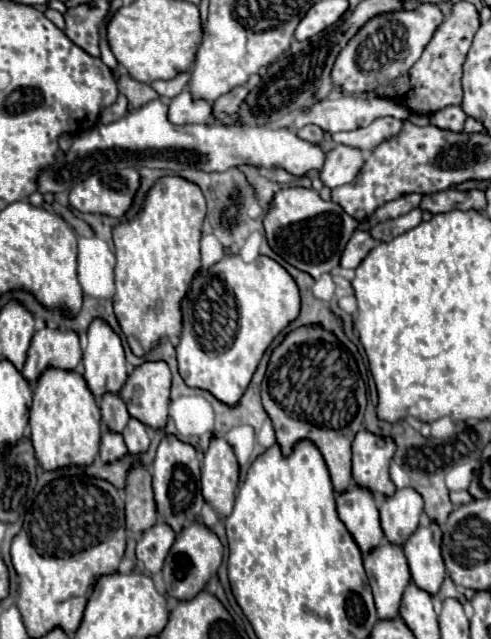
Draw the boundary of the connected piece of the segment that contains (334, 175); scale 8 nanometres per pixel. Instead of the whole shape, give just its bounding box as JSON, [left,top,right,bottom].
[321,146,363,188]

